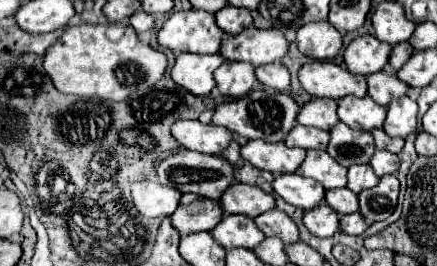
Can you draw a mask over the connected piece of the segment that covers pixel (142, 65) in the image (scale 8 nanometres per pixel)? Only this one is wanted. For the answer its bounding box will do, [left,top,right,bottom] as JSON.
[43,23,167,101]

